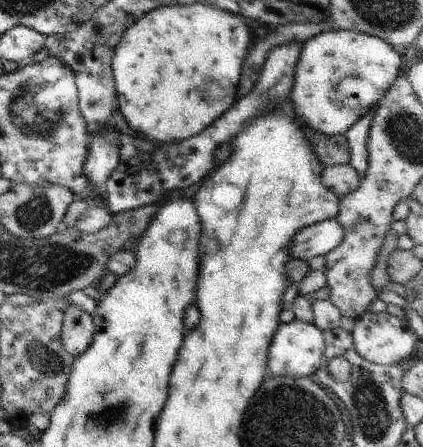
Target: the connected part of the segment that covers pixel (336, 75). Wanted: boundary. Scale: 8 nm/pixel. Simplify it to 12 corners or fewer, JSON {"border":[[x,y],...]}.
{"border":[[354,30],[300,55],[294,113],[341,136],[392,87],[402,52]]}

